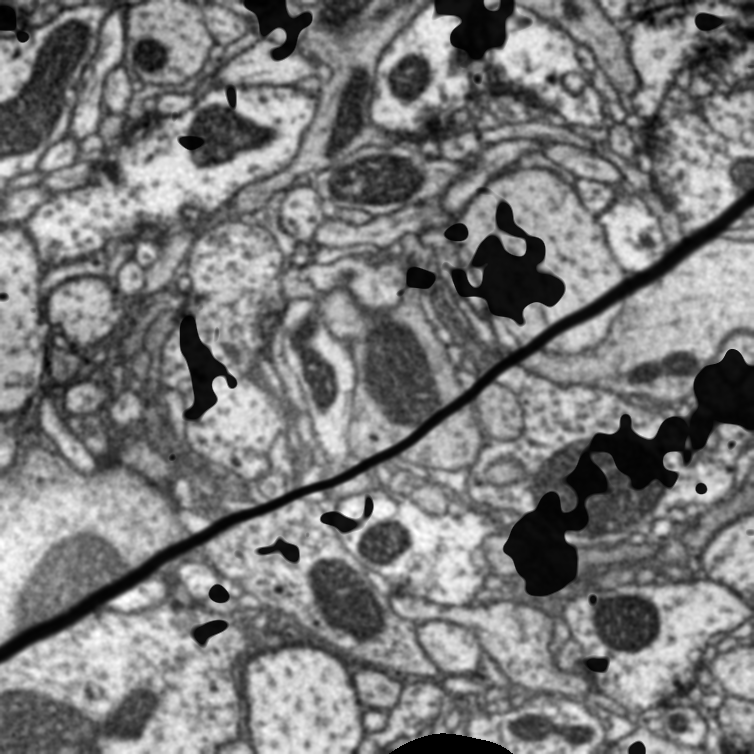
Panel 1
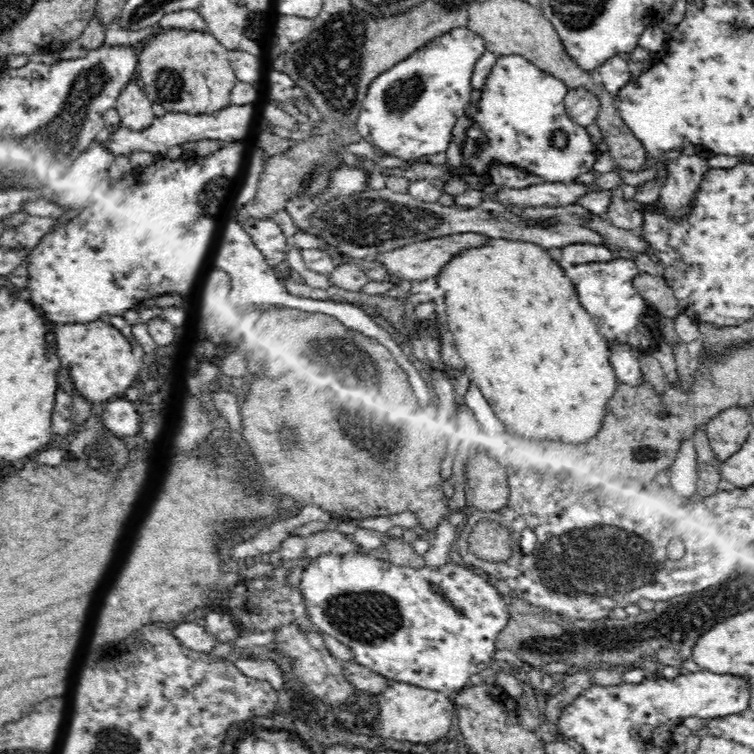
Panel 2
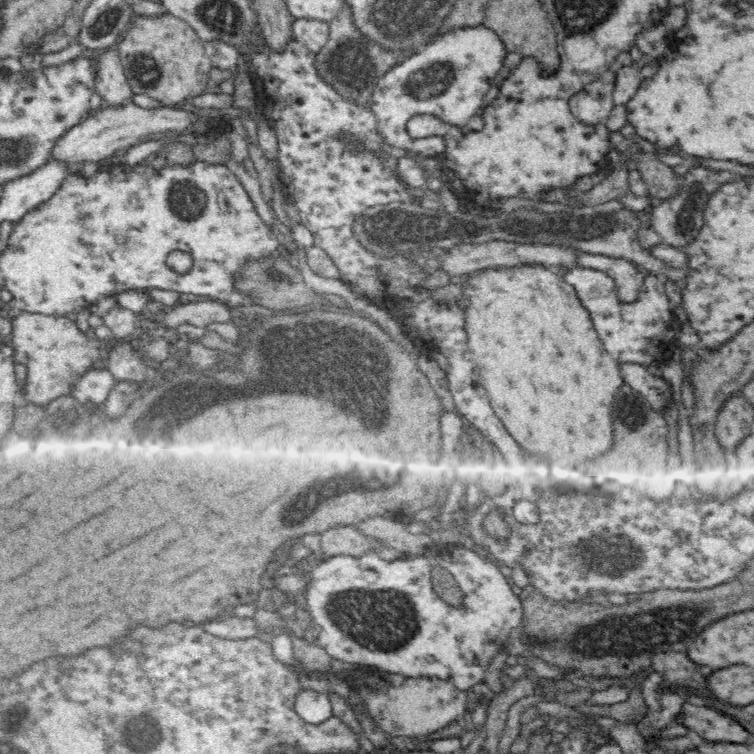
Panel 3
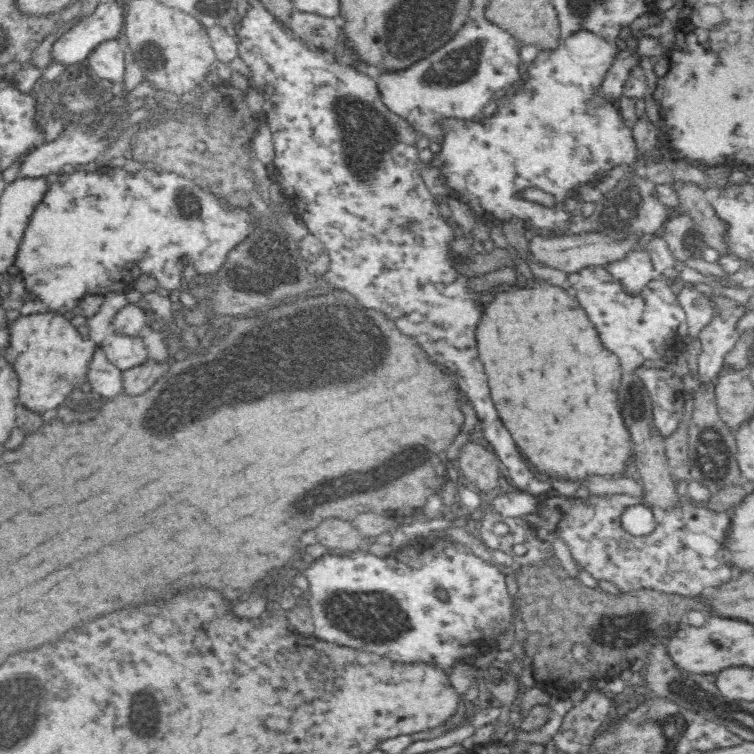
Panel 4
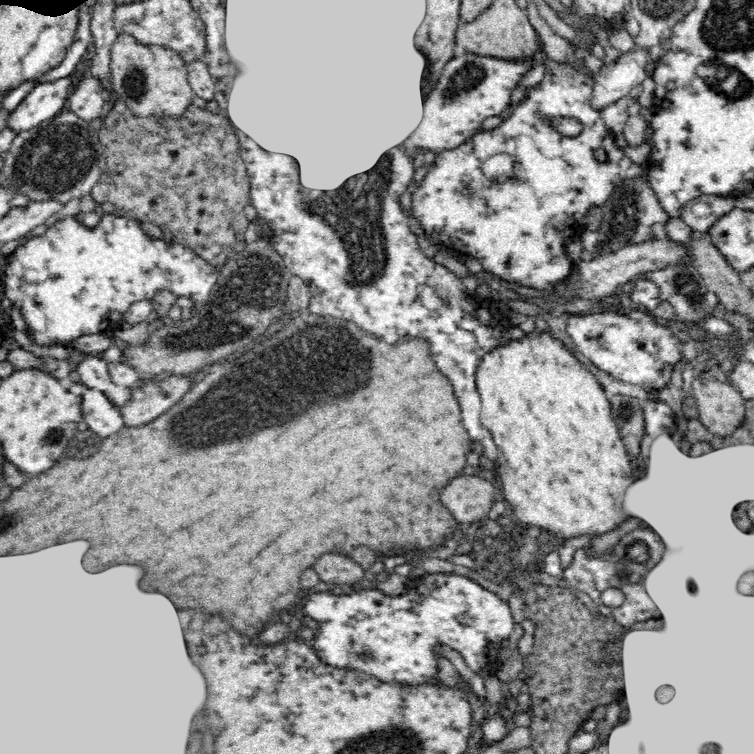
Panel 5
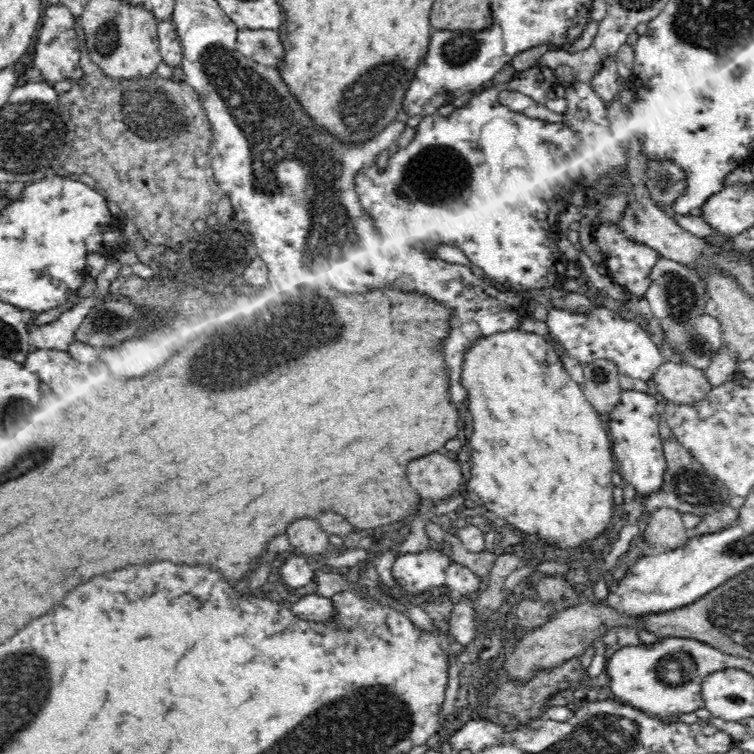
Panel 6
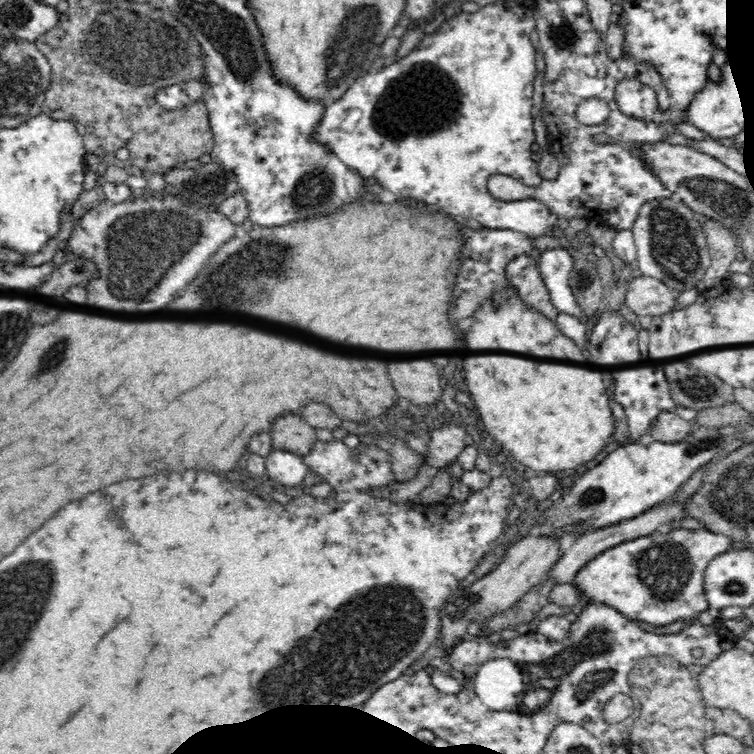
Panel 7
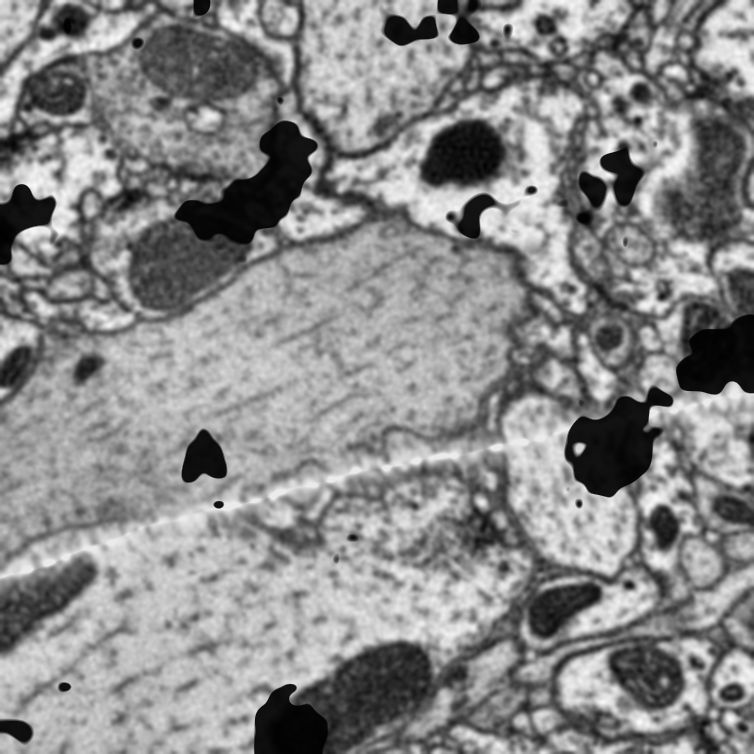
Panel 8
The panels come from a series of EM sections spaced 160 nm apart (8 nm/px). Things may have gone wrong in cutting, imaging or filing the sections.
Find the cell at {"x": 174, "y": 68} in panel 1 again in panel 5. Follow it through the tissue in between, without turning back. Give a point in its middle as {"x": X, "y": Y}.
{"x": 152, "y": 79}

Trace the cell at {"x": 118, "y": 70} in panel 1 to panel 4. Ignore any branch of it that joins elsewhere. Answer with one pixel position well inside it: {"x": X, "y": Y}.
{"x": 107, "y": 62}

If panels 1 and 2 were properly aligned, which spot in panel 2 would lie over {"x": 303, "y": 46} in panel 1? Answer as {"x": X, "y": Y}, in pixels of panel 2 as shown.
{"x": 287, "y": 86}

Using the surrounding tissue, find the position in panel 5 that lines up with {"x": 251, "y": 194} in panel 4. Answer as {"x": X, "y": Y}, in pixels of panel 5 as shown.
{"x": 240, "y": 240}

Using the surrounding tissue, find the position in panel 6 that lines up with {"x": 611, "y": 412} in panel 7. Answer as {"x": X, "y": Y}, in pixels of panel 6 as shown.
{"x": 621, "y": 518}

